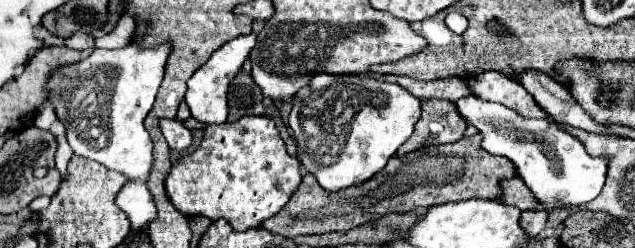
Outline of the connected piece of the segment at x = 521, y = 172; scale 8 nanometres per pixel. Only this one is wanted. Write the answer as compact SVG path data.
M474 95L456 101L458 113L472 125L478 127L482 135L482 149L492 155L508 157L518 171L518 177L530 187L534 197L538 197L544 209L552 207L574 207L592 201L604 185L606 179L606 159L594 159L586 153L584 145L558 129L546 119L524 119L504 105L482 101Z

